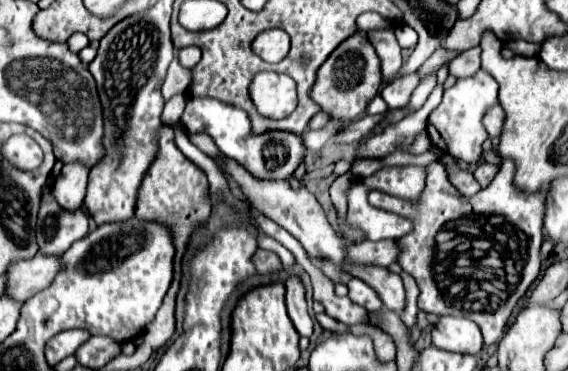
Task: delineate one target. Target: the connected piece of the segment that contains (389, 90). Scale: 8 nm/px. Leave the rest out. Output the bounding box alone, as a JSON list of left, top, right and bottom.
[380,72,420,110]

